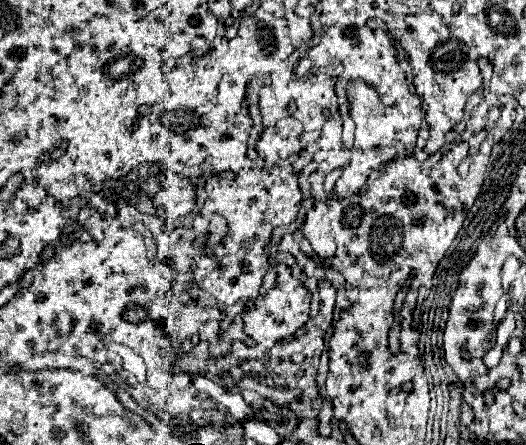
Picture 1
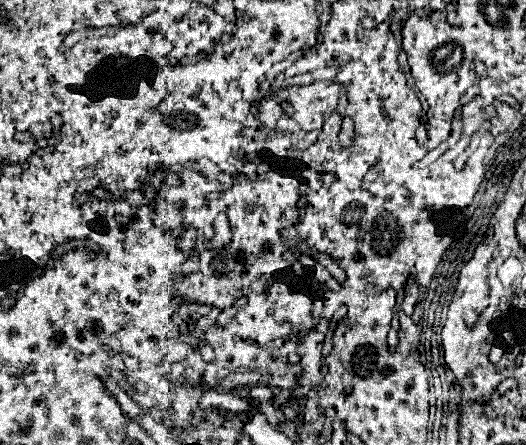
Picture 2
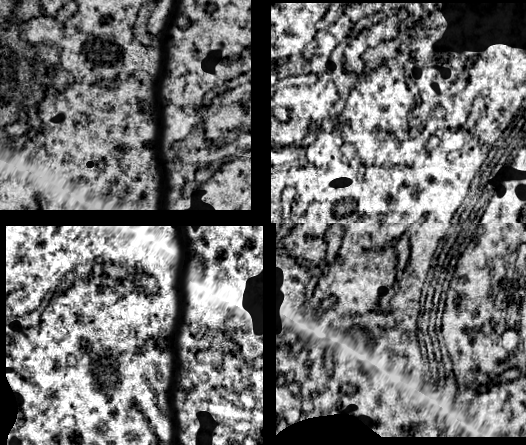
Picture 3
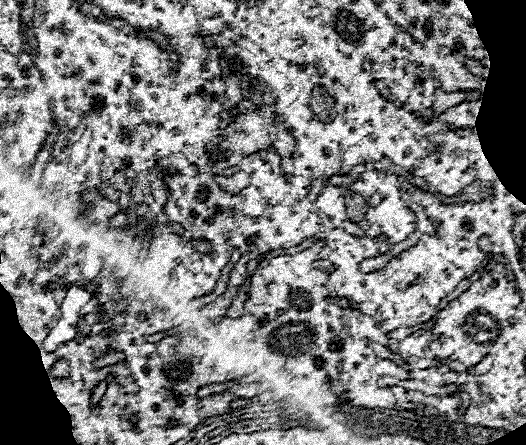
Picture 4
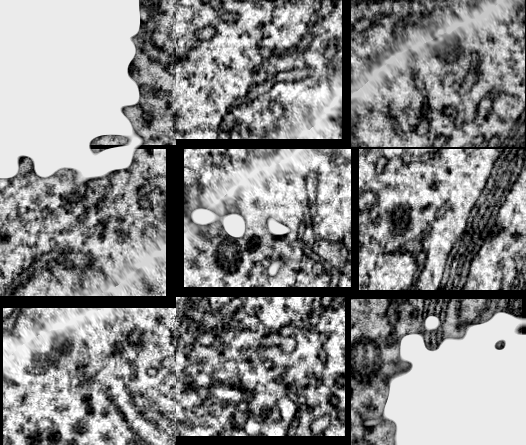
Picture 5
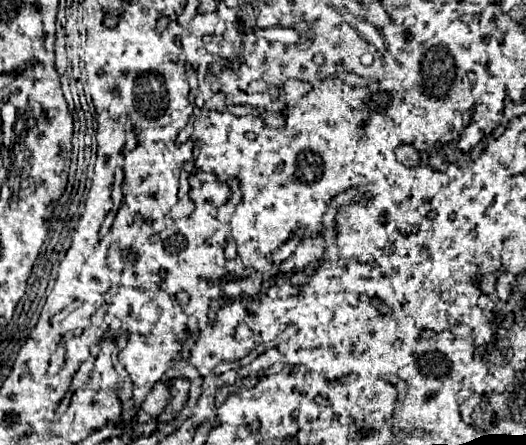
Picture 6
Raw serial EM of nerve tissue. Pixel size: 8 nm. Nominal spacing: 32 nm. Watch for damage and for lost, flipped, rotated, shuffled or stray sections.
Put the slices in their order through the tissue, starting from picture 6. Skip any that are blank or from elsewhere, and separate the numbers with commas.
6, 3, 5, 2, 4, 1

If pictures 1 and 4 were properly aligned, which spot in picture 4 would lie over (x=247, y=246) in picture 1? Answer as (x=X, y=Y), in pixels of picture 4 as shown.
(x=231, y=213)

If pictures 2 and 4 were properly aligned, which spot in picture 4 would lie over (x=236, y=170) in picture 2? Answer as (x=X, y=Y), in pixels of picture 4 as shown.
(x=297, y=174)

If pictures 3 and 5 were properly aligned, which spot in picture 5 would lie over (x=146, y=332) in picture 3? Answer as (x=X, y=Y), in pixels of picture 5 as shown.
(x=122, y=331)

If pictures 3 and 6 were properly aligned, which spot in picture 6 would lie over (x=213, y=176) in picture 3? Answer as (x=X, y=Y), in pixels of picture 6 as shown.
(x=279, y=250)

